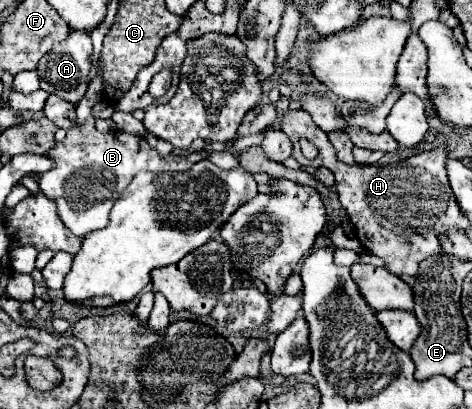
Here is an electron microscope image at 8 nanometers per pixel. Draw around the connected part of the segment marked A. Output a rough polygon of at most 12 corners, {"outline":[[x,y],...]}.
{"outline":[[72,30],[38,62],[40,88],[78,104],[92,42]]}

